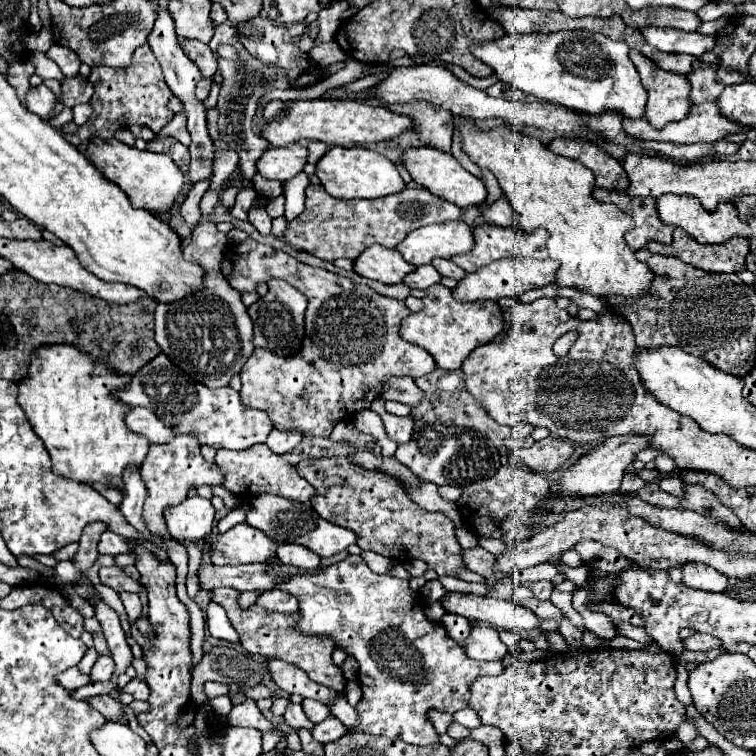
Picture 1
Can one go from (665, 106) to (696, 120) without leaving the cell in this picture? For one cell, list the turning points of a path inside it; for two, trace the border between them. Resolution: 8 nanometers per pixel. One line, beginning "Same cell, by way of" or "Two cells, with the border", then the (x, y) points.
Two cells, with the border (645, 118), (655, 129), (663, 129), (667, 123), (686, 119), (692, 104)

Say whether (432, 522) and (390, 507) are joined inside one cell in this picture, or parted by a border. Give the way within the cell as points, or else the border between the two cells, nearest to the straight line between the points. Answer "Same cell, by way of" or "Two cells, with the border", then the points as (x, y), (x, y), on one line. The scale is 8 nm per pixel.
Same cell, by way of (401, 505)

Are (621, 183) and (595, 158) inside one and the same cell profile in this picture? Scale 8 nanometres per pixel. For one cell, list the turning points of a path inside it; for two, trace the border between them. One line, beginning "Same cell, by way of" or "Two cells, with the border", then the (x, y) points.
Same cell, by way of (613, 173)

